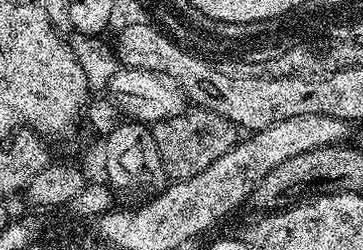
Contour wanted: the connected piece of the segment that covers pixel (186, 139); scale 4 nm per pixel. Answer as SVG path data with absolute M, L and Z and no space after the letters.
M198 106L184 110L179 116L157 122L151 128L151 133L157 142L157 154L161 154L161 166L172 181L188 180L201 174L207 166L217 162L221 154L234 148L241 139L240 129L233 122Z

